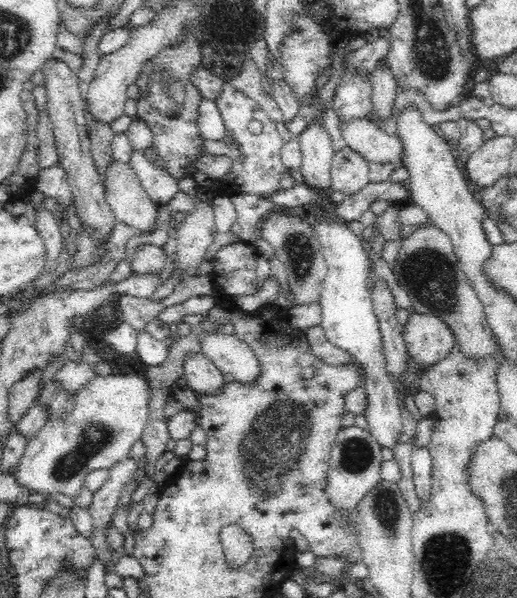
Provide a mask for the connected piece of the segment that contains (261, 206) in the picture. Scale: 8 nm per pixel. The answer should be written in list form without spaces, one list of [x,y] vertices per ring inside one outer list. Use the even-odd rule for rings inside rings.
[[[232,192],[229,197],[237,213],[242,235],[246,239],[255,238],[261,221],[274,210],[282,210],[284,206],[272,204],[265,196],[246,192]]]

